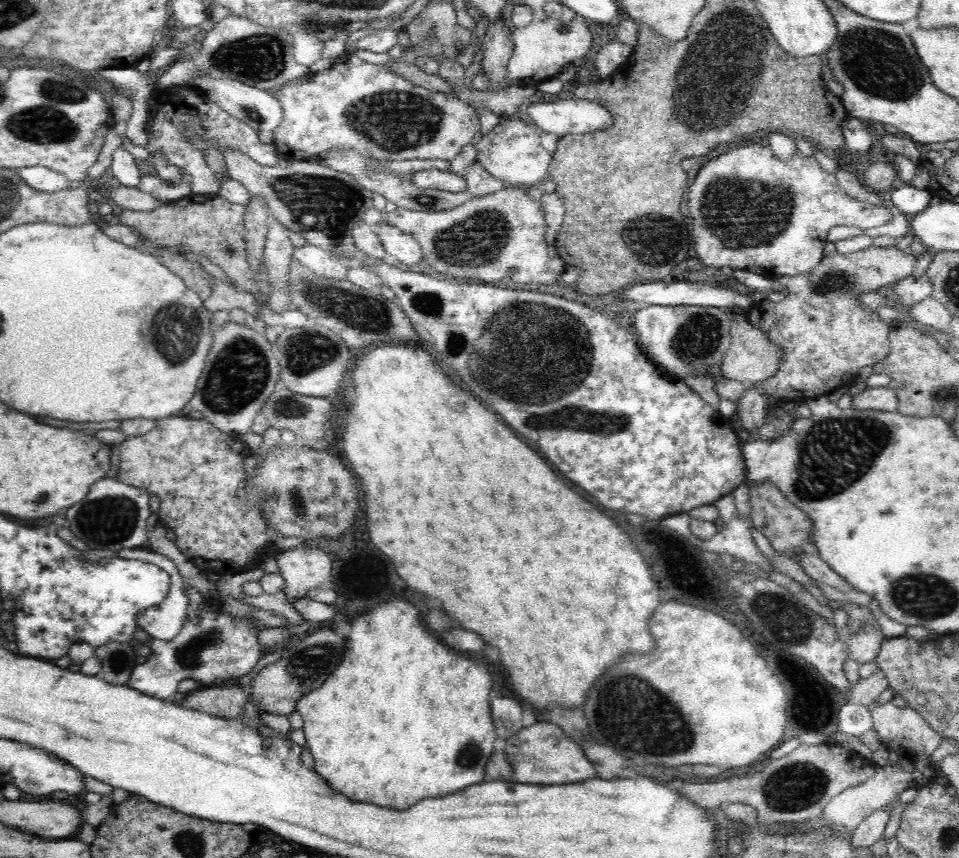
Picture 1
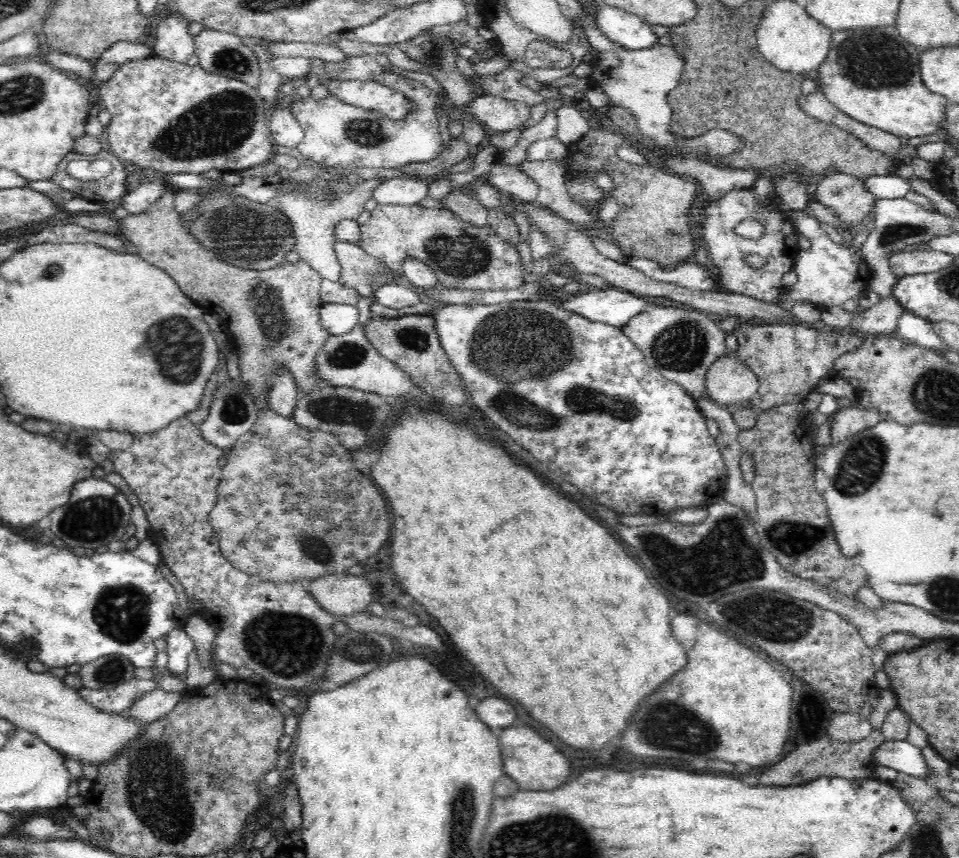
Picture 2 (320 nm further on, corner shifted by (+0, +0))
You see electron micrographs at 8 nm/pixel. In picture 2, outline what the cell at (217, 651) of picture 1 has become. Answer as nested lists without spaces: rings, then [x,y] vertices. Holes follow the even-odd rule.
[[[157,676],[151,680],[138,680],[132,678],[112,690],[90,690],[78,688],[77,694],[84,699],[84,702],[92,705],[98,711],[108,714],[118,714],[126,711],[134,700],[140,699],[145,693],[154,691],[160,687],[160,680]]]

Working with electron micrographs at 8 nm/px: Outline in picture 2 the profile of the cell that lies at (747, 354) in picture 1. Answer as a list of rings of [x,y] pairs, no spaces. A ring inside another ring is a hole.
[[[734,355],[719,357],[708,369],[705,394],[720,406],[746,404],[758,392],[758,377]]]

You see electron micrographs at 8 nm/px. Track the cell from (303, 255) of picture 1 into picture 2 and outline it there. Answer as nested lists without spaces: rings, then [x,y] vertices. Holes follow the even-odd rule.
[[[168,187],[152,208],[136,215],[127,215],[120,220],[120,236],[126,241],[134,244],[137,254],[146,262],[160,267],[166,274],[170,275],[180,290],[199,303],[207,312],[216,311],[221,320],[221,328],[228,335],[230,345],[234,349],[236,362],[240,372],[240,380],[248,385],[248,391],[252,393],[252,399],[257,405],[262,406],[266,402],[269,392],[274,388],[278,378],[280,367],[288,369],[296,381],[296,398],[299,399],[313,390],[330,387],[332,384],[324,382],[317,374],[315,360],[322,348],[326,348],[326,342],[332,336],[329,330],[321,323],[319,310],[323,307],[320,296],[320,273],[312,269],[304,261],[290,263],[284,261],[276,268],[268,270],[248,270],[244,267],[228,265],[220,261],[214,254],[204,249],[196,238],[192,237],[184,227],[180,225],[180,214],[175,210],[175,189]]]

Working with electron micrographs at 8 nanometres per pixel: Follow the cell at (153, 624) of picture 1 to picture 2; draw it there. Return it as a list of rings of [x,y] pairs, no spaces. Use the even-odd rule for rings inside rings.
[[[177,626],[167,634],[167,674],[180,675],[186,673],[188,656],[195,650],[195,642],[186,634],[181,626]]]

